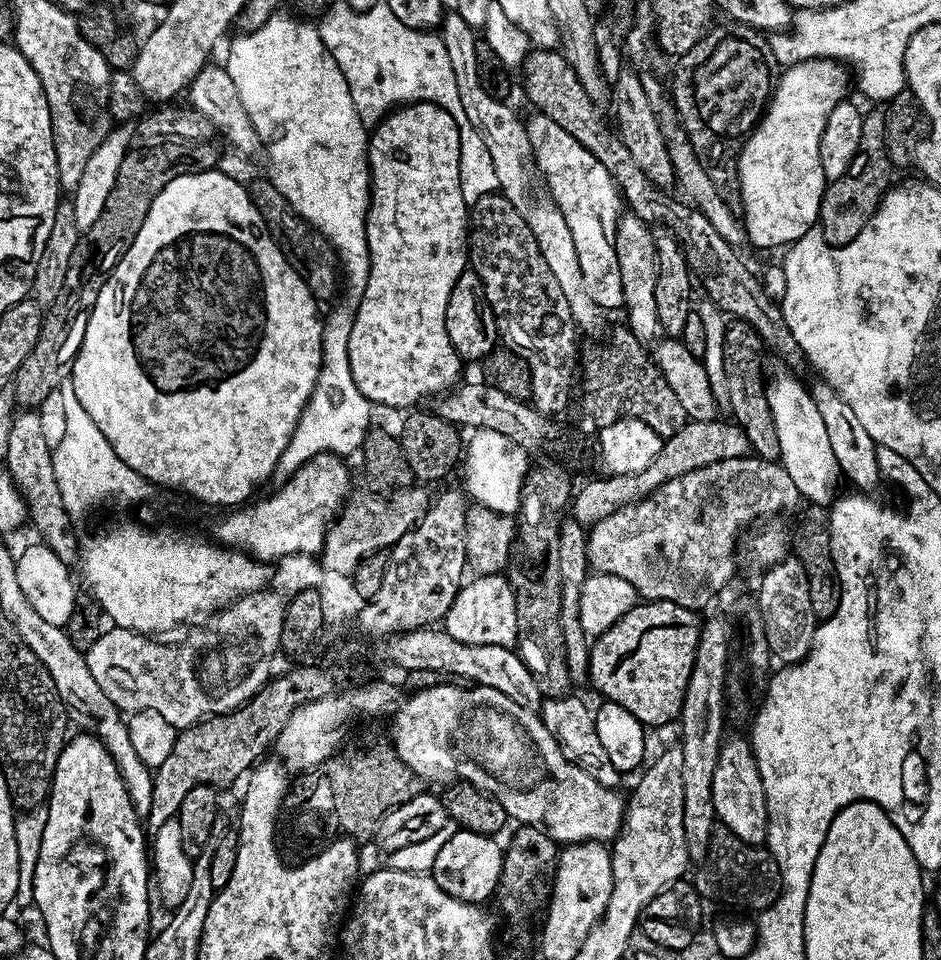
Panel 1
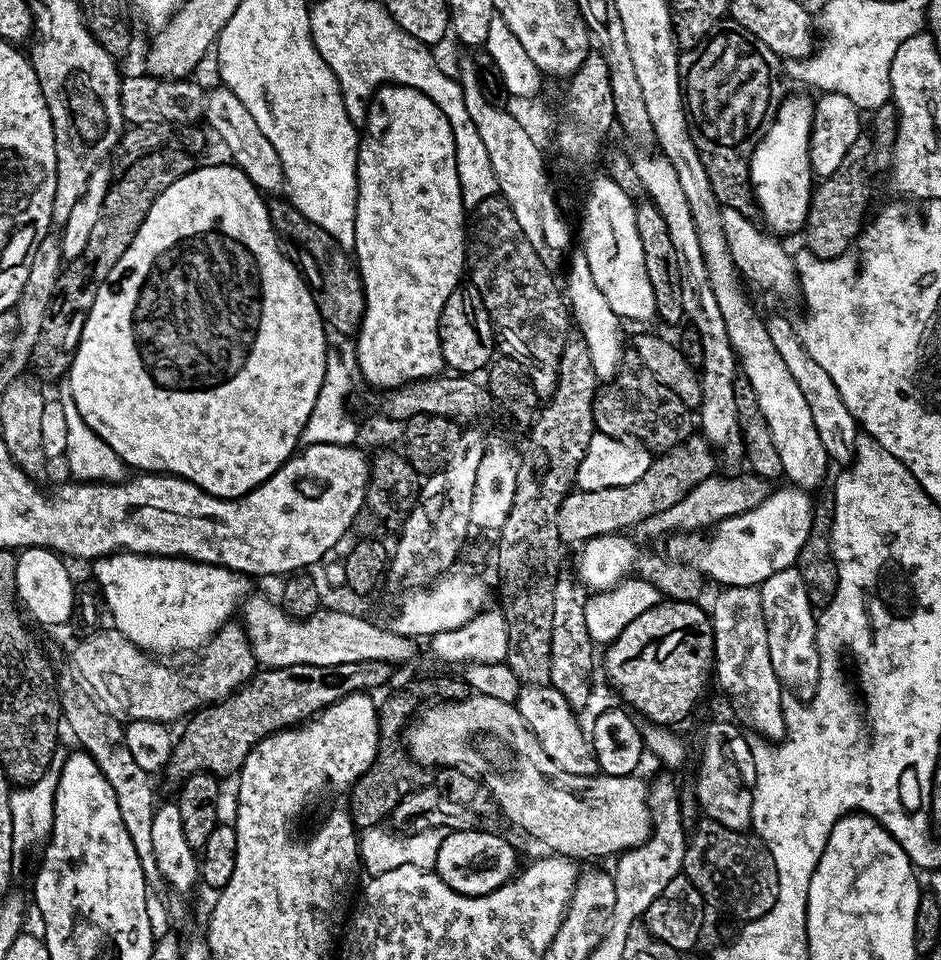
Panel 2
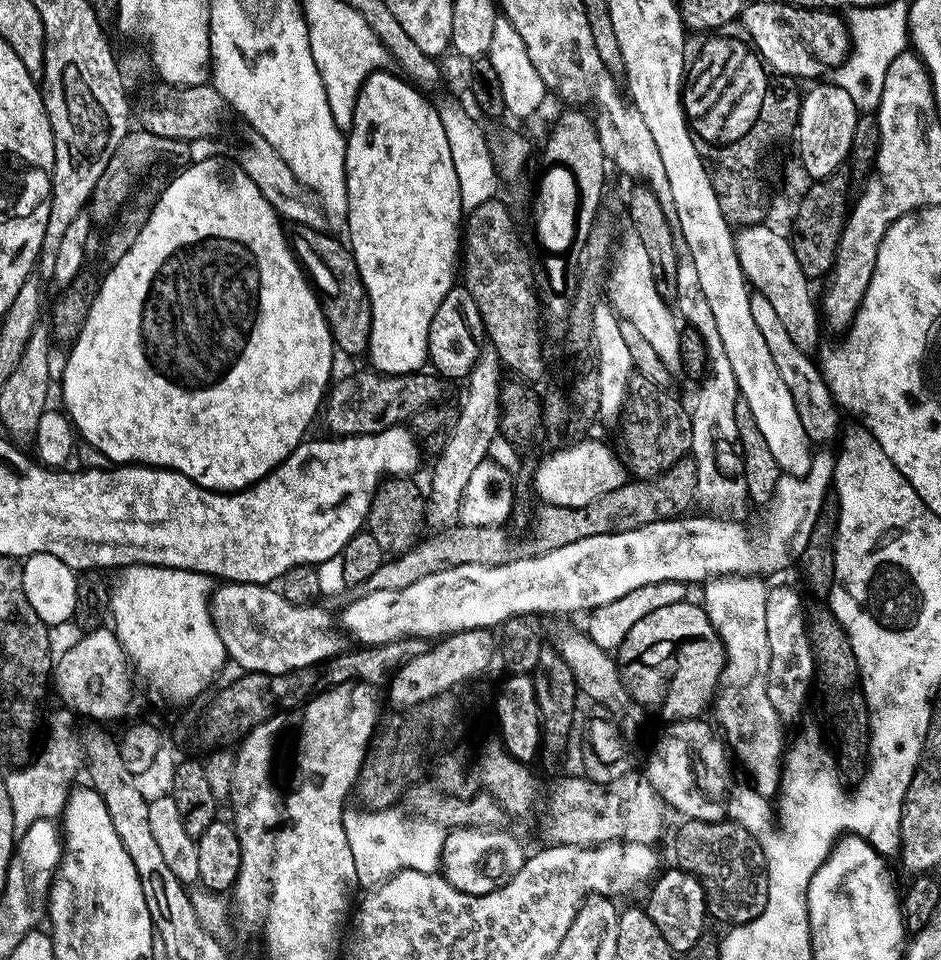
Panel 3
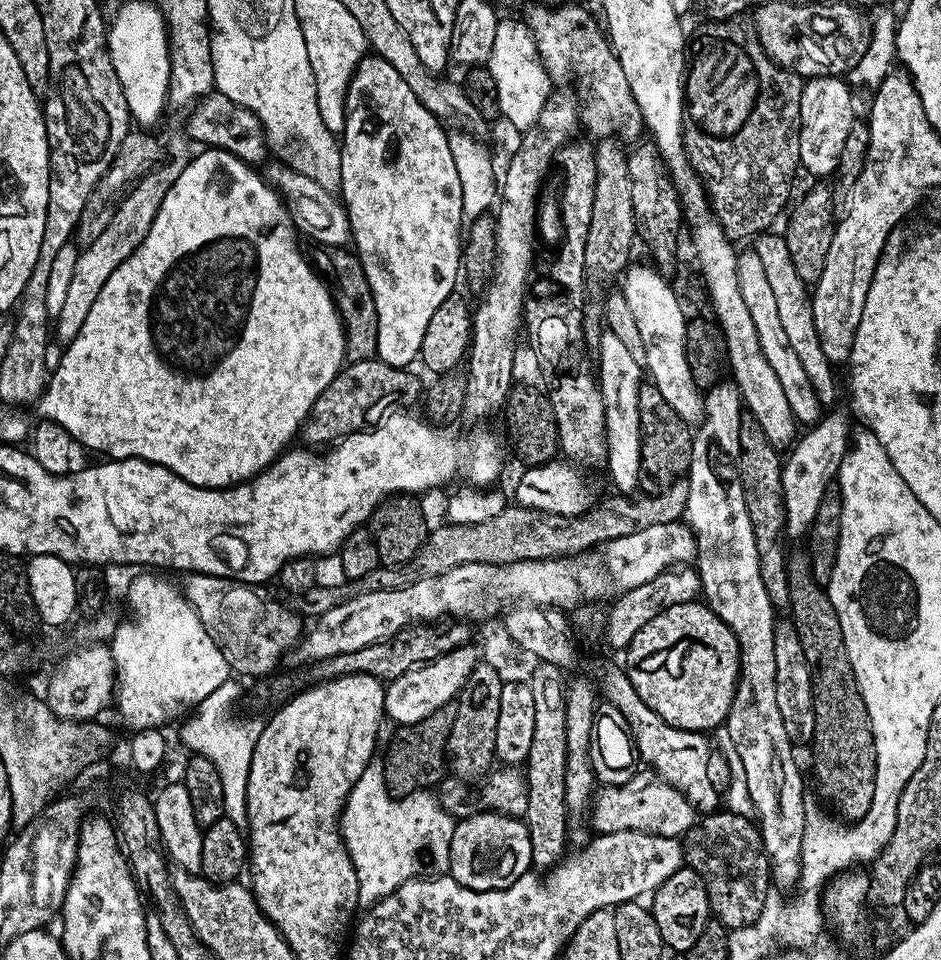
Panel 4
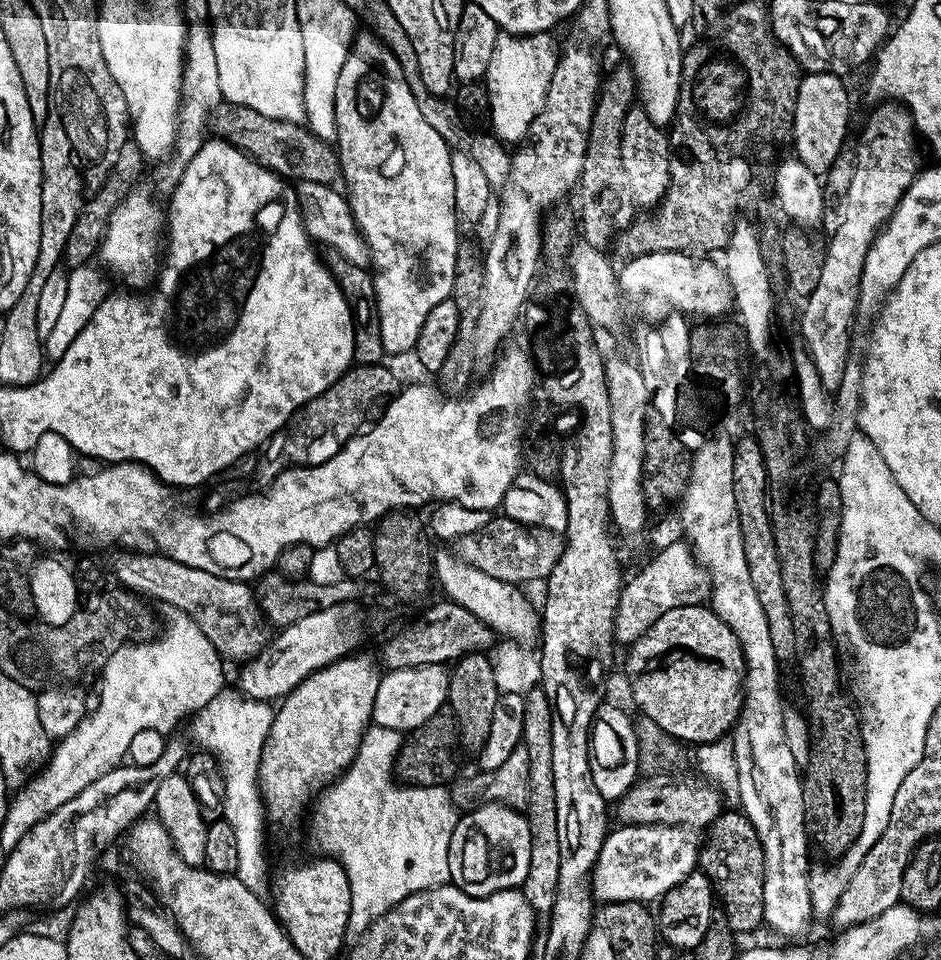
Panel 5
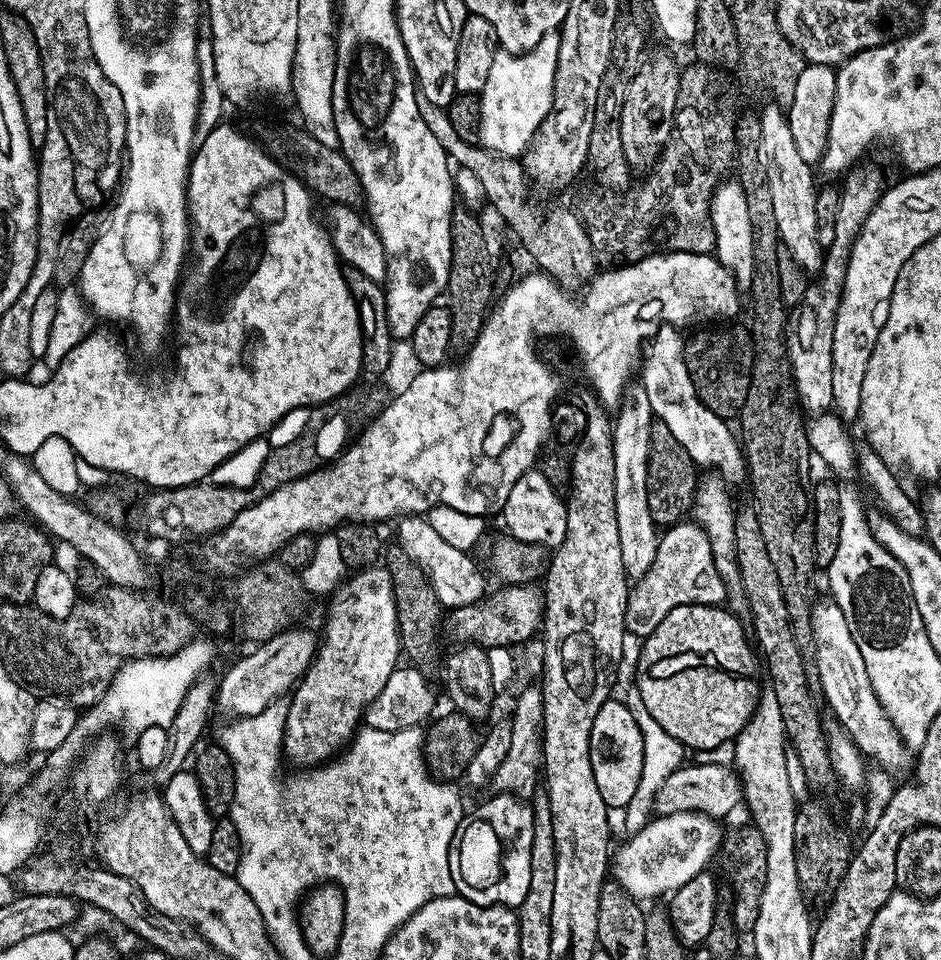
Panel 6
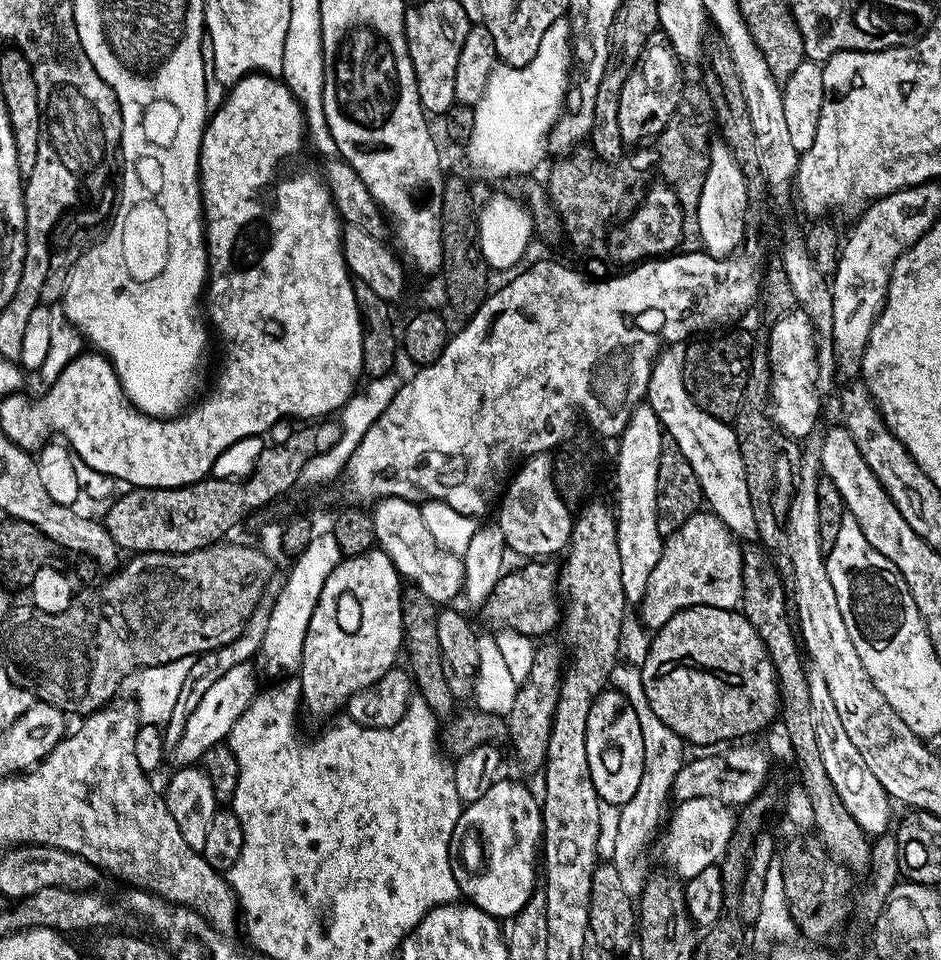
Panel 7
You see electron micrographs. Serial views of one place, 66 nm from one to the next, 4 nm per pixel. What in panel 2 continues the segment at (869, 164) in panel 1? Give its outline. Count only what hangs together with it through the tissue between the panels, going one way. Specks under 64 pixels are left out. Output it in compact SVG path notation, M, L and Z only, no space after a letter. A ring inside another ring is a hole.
M861 134L850 146L844 159L844 167L834 174L823 177L812 193L812 201L808 207L808 218L802 228L802 236L808 239L807 251L820 260L833 260L845 255L848 247L857 243L868 212L868 199L872 196L872 184L868 181L868 172L864 163L868 155L874 152L874 141L871 135Z

